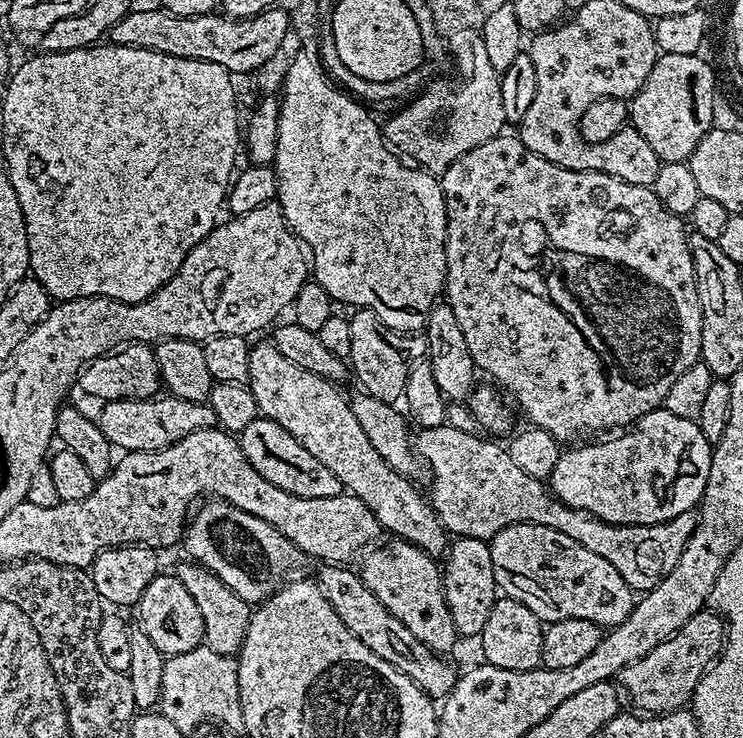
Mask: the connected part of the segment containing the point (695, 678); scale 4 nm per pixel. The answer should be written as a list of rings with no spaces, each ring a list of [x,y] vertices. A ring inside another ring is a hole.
[[[705,610],[694,614],[686,626],[682,626],[666,642],[654,646],[650,654],[638,658],[619,674],[618,684],[632,699],[633,709],[644,714],[681,711],[691,701],[698,682],[712,667],[713,660],[724,649],[726,624],[715,611]]]

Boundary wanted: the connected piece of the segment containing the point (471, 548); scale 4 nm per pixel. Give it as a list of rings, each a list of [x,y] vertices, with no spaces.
[[[469,536],[453,539],[442,564],[442,575],[446,606],[450,610],[450,618],[454,618],[457,633],[461,637],[479,637],[480,631],[486,626],[486,618],[490,618],[490,610],[498,599],[489,541]]]

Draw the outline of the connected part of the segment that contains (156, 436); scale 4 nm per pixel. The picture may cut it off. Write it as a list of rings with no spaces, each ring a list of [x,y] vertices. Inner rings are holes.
[[[157,394],[149,400],[110,400],[101,408],[98,423],[102,434],[113,449],[124,452],[166,450],[166,446],[174,446],[199,428],[217,427],[216,415],[208,403],[195,404],[171,394]]]

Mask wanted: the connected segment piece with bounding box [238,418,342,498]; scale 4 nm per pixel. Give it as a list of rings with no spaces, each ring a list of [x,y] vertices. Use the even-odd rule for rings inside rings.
[[[257,418],[238,434],[238,439],[240,449],[246,454],[250,466],[254,466],[254,470],[258,470],[258,474],[262,474],[266,482],[274,482],[278,490],[286,490],[286,494],[294,494],[298,498],[330,498],[341,495],[338,478],[334,478],[334,474],[330,474],[330,470],[326,470],[326,466],[322,466],[322,462],[318,462],[318,458],[314,458],[314,454],[310,454],[310,450],[306,450],[306,446],[302,446],[298,438],[294,438],[294,434],[282,430],[278,422]]]

